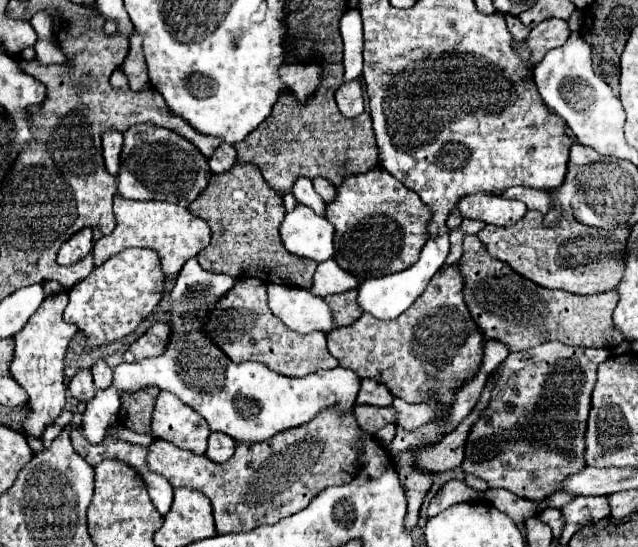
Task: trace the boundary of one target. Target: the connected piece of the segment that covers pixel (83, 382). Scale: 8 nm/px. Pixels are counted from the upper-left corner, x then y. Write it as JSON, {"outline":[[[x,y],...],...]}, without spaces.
{"outline":[[[79,370],[77,376],[73,376],[73,380],[69,382],[69,390],[77,402],[87,404],[93,398],[93,392],[97,392],[91,378],[91,370]]]}

